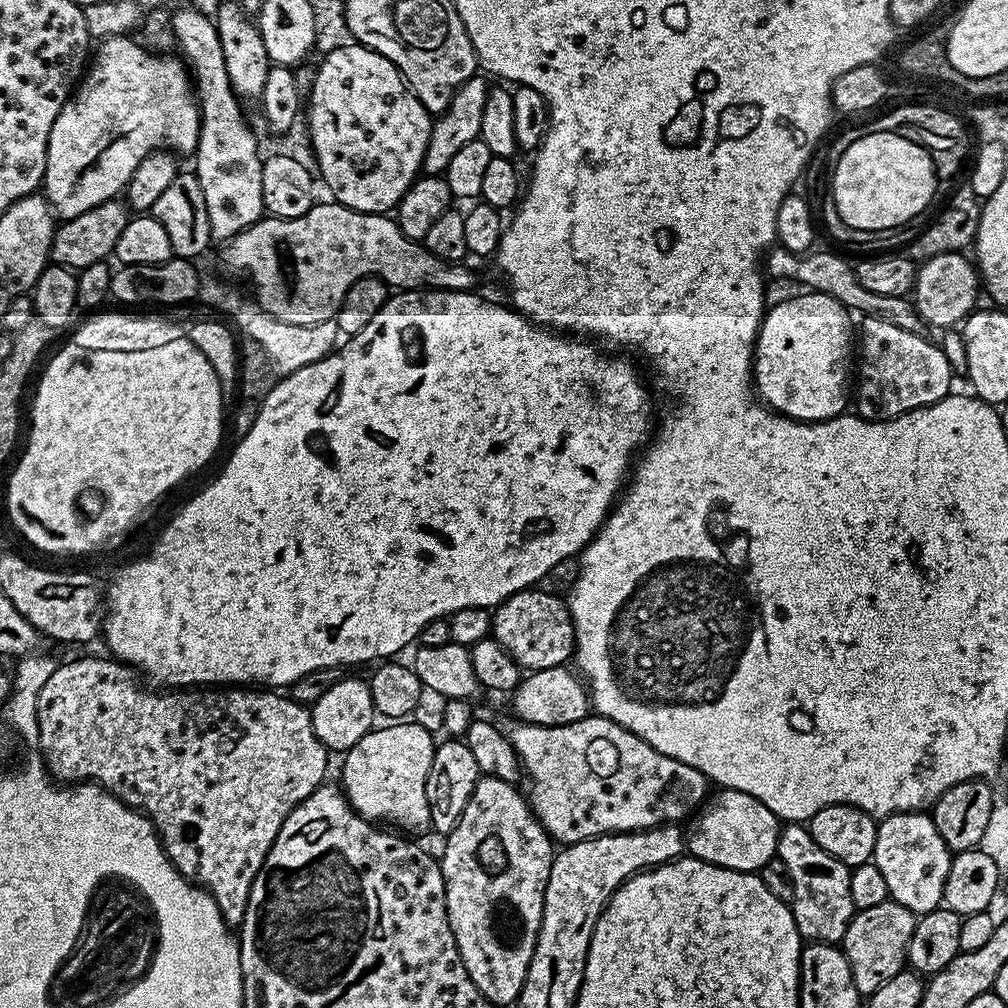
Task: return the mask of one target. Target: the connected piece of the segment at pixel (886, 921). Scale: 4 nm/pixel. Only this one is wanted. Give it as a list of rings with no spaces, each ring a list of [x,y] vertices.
[[[891,898],[879,906],[857,910],[852,915],[850,926],[846,926],[842,951],[848,959],[854,986],[860,991],[861,997],[871,996],[874,990],[878,990],[878,986],[890,982],[894,974],[905,971],[910,938],[914,938],[917,919],[917,913],[906,910],[906,906]]]

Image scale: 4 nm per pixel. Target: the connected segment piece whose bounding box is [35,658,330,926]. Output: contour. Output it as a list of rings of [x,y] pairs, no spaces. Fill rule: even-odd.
[[[114,658],[108,660],[72,660],[69,664],[61,663],[50,674],[46,686],[42,686],[36,699],[36,717],[38,718],[38,738],[35,743],[40,747],[44,767],[49,776],[57,782],[91,782],[99,784],[113,796],[117,796],[123,804],[137,812],[144,813],[152,821],[156,835],[168,861],[179,870],[187,880],[197,888],[203,888],[214,898],[224,923],[239,926],[244,921],[246,902],[250,898],[250,886],[278,834],[282,830],[282,822],[300,805],[314,790],[325,783],[328,772],[329,749],[316,737],[312,725],[311,711],[305,705],[293,700],[291,695],[281,694],[276,690],[241,690],[232,686],[227,690],[152,690],[144,692],[140,685],[141,677],[129,665]]]

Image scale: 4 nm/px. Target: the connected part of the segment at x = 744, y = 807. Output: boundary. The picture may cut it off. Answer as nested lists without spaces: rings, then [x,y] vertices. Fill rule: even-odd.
[[[720,788],[717,793],[717,796],[716,793],[709,795],[706,803],[699,809],[700,820],[691,821],[692,829],[687,829],[686,832],[687,851],[695,859],[723,868],[759,873],[776,856],[781,821],[767,806],[758,802],[758,798],[750,794],[733,788]]]

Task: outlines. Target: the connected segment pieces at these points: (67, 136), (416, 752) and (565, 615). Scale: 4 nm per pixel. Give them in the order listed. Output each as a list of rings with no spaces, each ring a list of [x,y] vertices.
[[[128,34],[123,36],[106,36],[97,43],[100,44],[97,48],[95,45],[94,55],[90,60],[90,67],[83,73],[74,94],[69,95],[68,101],[62,106],[58,118],[54,118],[54,126],[50,130],[48,153],[46,154],[46,170],[44,171],[42,192],[48,203],[52,205],[53,213],[64,220],[73,220],[75,216],[86,214],[86,210],[90,210],[94,206],[105,204],[107,200],[119,197],[127,189],[128,181],[131,180],[134,170],[150,153],[163,148],[171,150],[176,154],[181,154],[180,152],[195,153],[196,143],[200,137],[200,106],[196,99],[194,84],[190,79],[190,73],[185,61],[177,58],[175,55],[172,57],[172,54],[153,52],[145,48],[143,43],[137,42],[135,39],[132,41],[132,38]]]
[[[388,722],[380,728],[373,727],[354,747],[343,753],[344,780],[342,787],[349,804],[359,816],[373,822],[385,820],[385,825],[395,826],[408,834],[419,834],[431,825],[430,806],[426,802],[426,778],[430,774],[430,762],[434,762],[437,741],[420,724],[412,722]]]
[[[540,590],[516,592],[496,605],[490,633],[491,639],[497,640],[502,650],[529,673],[567,665],[576,651],[576,631],[567,603],[552,592],[536,591]]]

